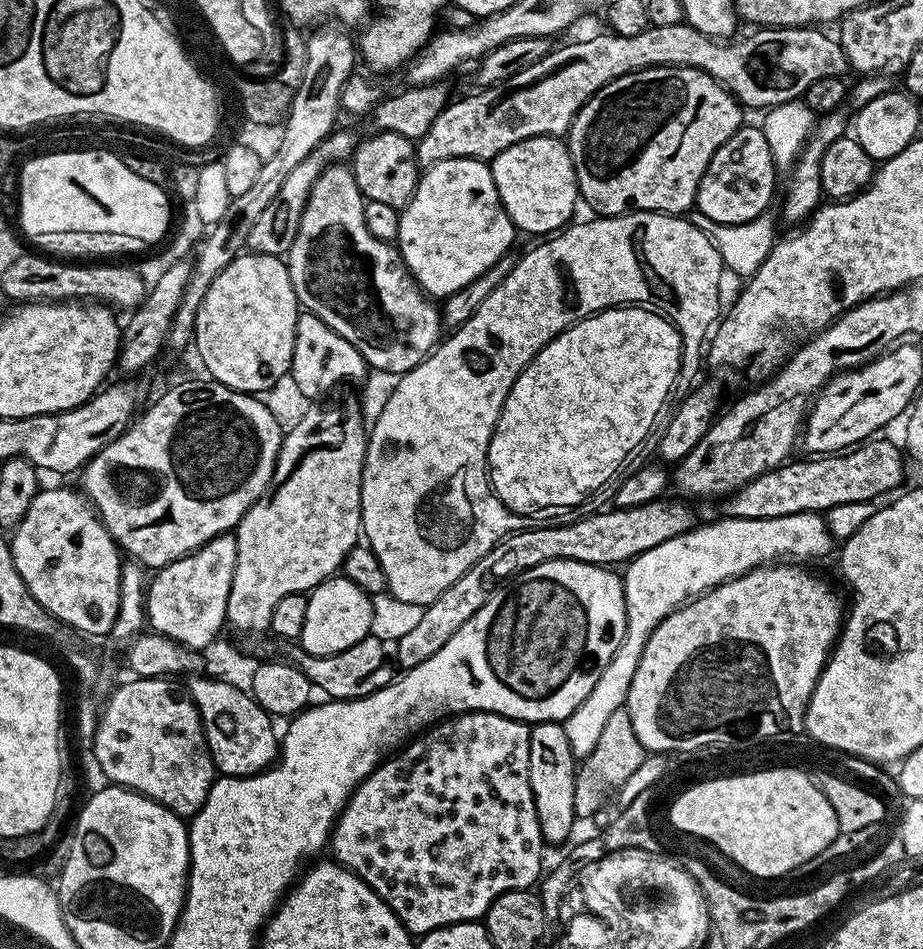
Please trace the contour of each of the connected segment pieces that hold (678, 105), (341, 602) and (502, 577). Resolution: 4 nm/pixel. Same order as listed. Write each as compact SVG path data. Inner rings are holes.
M658 66L657 68L643 68L637 72L626 74L622 78L614 78L614 82L602 86L602 90L598 90L582 105L578 114L572 119L571 128L566 133L568 153L572 155L574 170L576 171L579 199L583 203L585 200L596 211L593 213L597 217L623 216L626 212L667 212L670 216L687 213L695 205L700 179L710 162L710 158L714 158L718 149L742 126L740 112L742 113L740 101L728 89L722 87L713 76L697 68Z
M343 574L323 580L320 585L307 593L306 623L302 625L299 647L312 656L338 654L354 642L362 642L371 630L372 596L368 595Z
M668 499L652 500L648 504L633 508L613 507L608 512L592 514L566 526L546 526L532 530L523 528L509 533L462 578L458 578L453 586L447 587L439 598L423 607L424 612L419 623L395 643L396 660L401 664L401 669L413 668L437 653L488 601L496 588L518 572L524 572L540 565L542 561L550 560L574 560L601 566L617 566L616 564L620 563L623 565L638 554L691 530L694 519L692 520L691 510L683 504L685 501Z

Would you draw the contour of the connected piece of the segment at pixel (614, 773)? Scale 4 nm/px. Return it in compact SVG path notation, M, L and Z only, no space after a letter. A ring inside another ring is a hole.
M627 707L619 708L610 714L594 750L577 767L574 784L574 808L577 819L584 820L596 815L604 802L608 788L618 788L624 784L646 759L648 753L634 734Z

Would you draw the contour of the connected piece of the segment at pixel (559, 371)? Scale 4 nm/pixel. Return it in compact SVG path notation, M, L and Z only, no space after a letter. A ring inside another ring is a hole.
M642 306L642 314L642 328L634 338L648 334L650 348L616 352L616 346L622 344L618 340L626 334L616 334L616 308L605 308L559 332L520 372L488 443L488 479L492 491L511 512L529 514L539 508L572 508L582 503L623 466L624 459L655 426L668 391L678 384L680 332L667 316L651 307Z

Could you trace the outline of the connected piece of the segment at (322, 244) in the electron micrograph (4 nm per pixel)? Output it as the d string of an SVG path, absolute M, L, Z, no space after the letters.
M340 162L329 164L314 182L304 213L300 216L298 234L286 257L288 273L301 309L314 313L319 320L326 322L326 326L330 326L330 330L346 338L346 342L362 354L369 369L403 374L421 364L429 352L441 343L441 309L432 305L435 303L416 283L400 256L399 247L370 234L364 217L365 203L351 167Z

